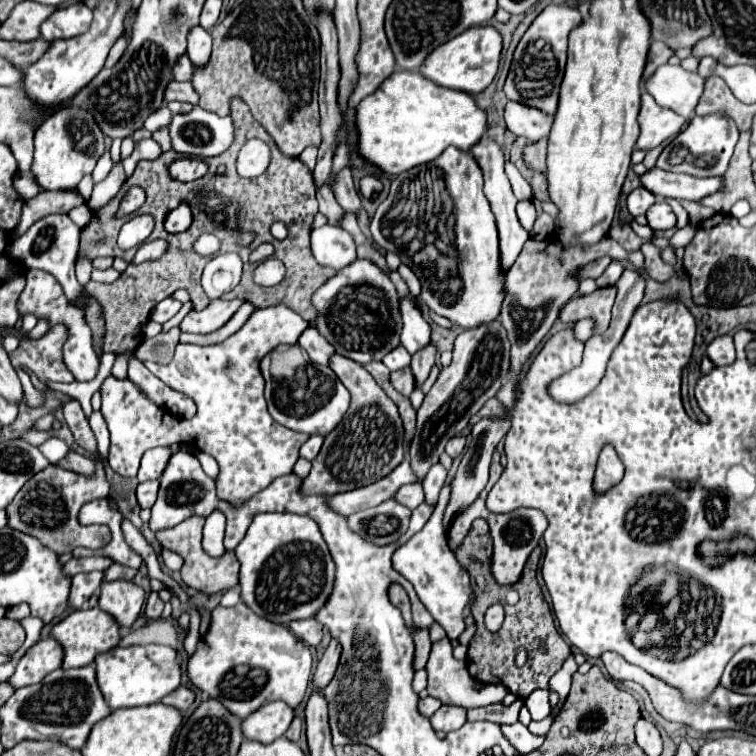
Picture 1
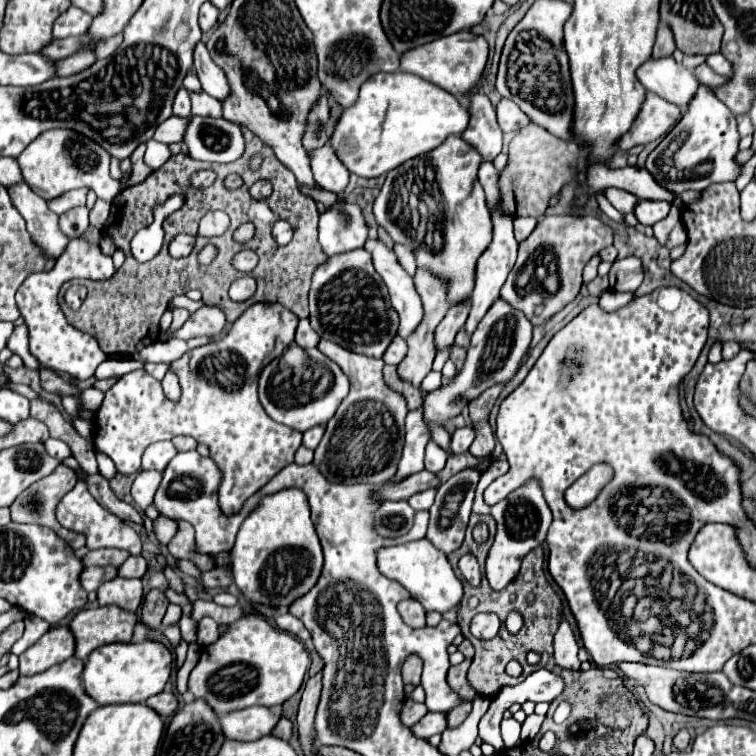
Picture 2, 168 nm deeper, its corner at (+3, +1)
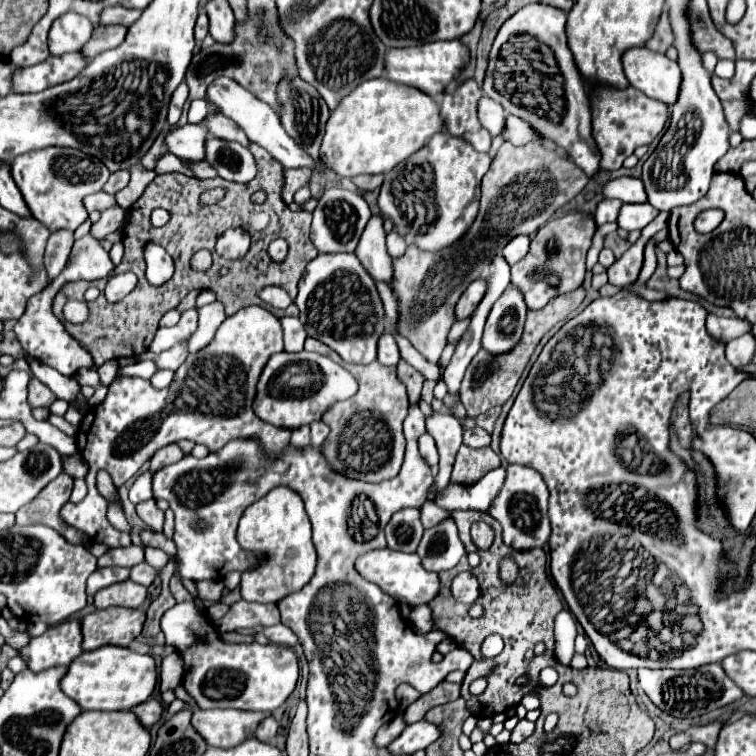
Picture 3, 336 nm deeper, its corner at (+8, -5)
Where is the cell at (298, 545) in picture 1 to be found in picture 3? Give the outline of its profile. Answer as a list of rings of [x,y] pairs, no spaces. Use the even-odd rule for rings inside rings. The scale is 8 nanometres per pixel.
[[[273,488],[267,496],[253,502],[239,520],[237,542],[245,552],[263,558],[263,562],[259,562],[253,570],[241,572],[239,588],[241,598],[247,602],[277,604],[285,596],[299,592],[313,578],[317,552],[311,542],[311,522],[301,496],[291,488]]]

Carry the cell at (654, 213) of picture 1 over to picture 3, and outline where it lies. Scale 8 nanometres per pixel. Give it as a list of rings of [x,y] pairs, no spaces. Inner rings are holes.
[[[649,202],[645,204],[623,204],[617,224],[619,228],[631,232],[631,230],[643,230],[655,216],[659,214],[657,208],[649,206]]]

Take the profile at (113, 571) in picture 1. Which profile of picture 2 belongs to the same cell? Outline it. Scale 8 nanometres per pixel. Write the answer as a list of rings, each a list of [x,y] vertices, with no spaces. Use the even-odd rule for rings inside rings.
[[[130,556],[118,570],[118,576],[122,578],[142,578],[148,570],[148,564],[142,556]]]

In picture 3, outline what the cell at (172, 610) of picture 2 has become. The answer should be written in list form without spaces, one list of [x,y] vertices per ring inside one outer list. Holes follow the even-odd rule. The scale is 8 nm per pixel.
[[[181,602],[169,608],[160,620],[167,644],[173,644],[185,660],[183,684],[199,708],[237,708],[237,710],[277,710],[295,690],[299,678],[297,656],[291,648],[279,644],[241,642],[225,644],[213,624],[197,610],[193,602]]]

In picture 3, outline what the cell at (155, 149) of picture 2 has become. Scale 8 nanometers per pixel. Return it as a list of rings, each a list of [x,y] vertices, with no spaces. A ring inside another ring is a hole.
[[[161,154],[157,160],[155,160],[155,172],[157,174],[165,174],[165,172],[181,172],[181,174],[187,174],[187,176],[193,176],[193,172],[175,156],[175,154]]]

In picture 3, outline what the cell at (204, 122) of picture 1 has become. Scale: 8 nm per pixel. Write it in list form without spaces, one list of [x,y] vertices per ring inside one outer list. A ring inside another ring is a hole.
[[[207,136],[205,162],[209,162],[221,178],[233,182],[249,182],[257,174],[251,152],[239,142],[229,142],[223,138]]]

